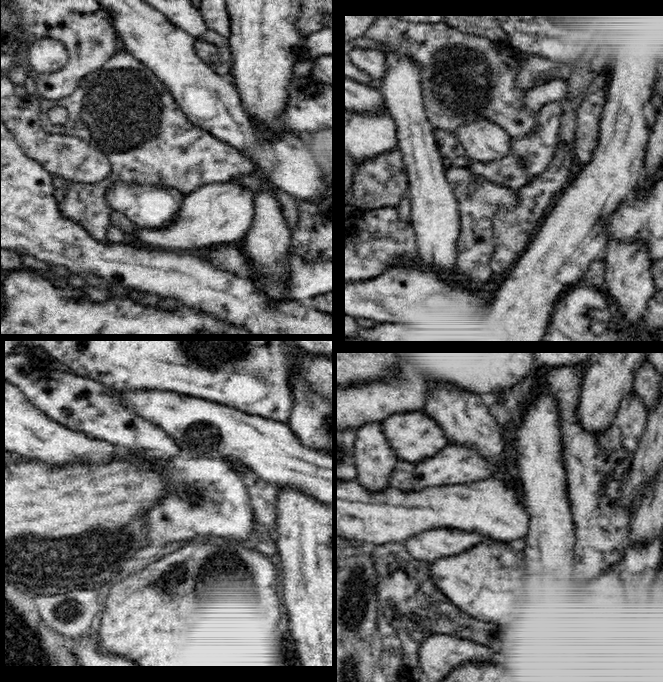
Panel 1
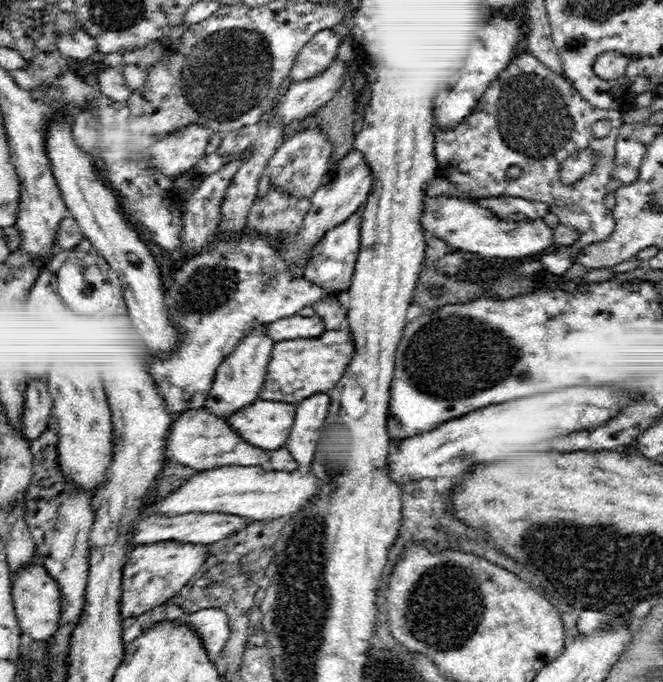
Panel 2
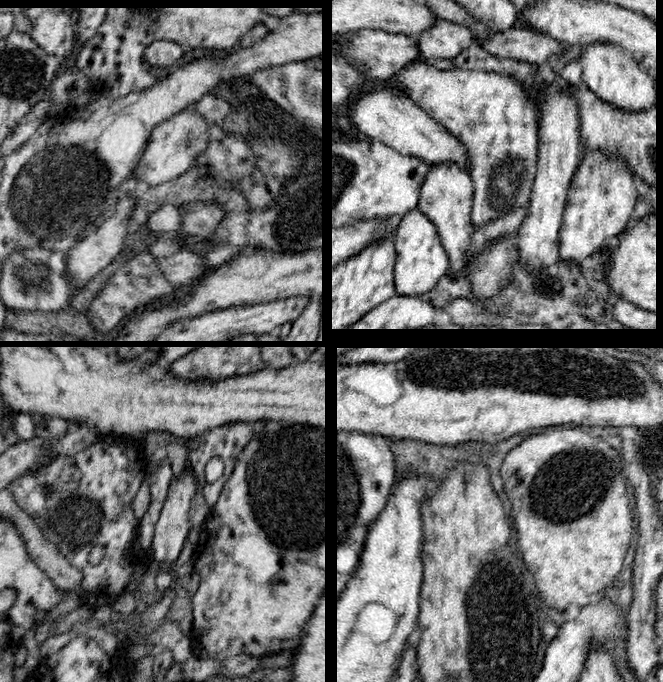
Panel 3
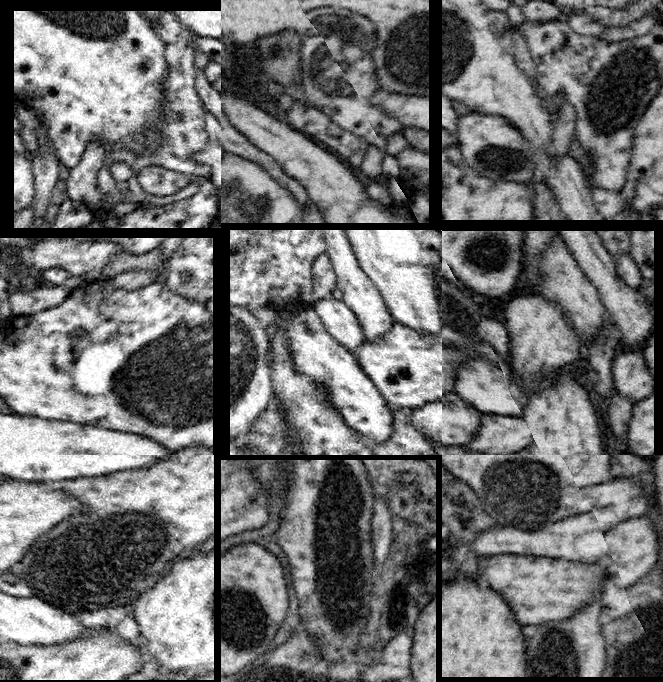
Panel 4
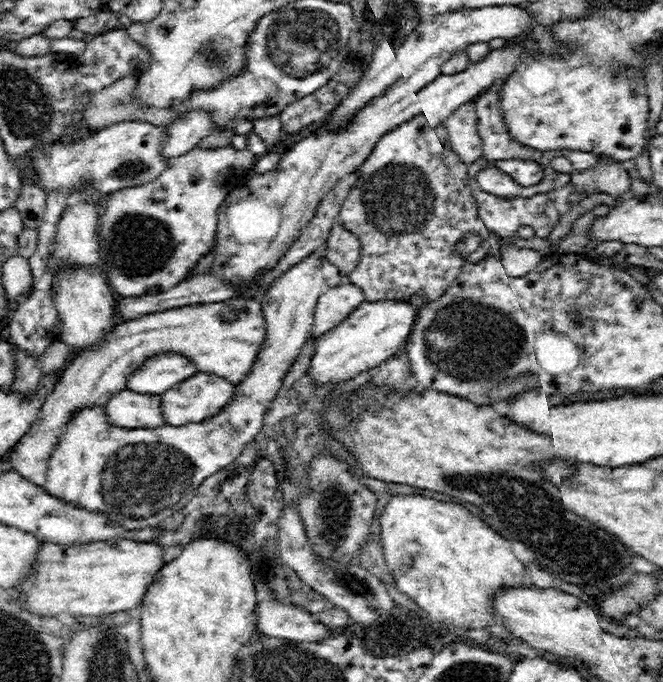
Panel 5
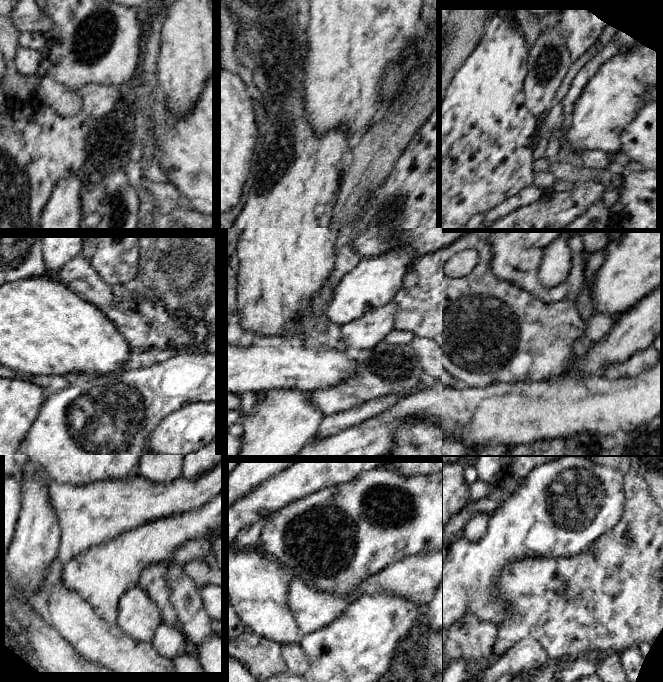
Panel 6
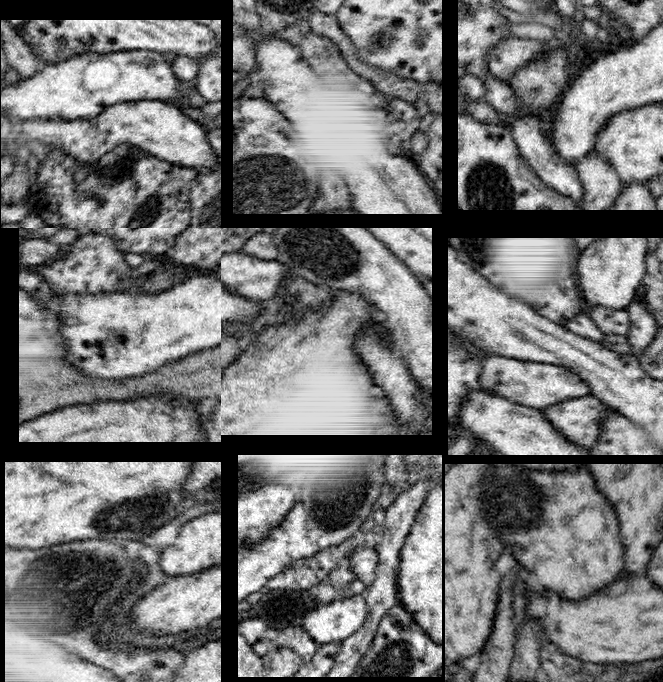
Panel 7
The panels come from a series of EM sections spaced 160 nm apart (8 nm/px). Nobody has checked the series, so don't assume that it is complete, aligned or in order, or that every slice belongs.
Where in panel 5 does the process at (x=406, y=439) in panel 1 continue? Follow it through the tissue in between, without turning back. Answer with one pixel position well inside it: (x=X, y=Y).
(x=204, y=394)

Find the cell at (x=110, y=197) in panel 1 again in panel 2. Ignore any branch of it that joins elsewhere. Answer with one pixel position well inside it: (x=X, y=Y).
(x=517, y=209)

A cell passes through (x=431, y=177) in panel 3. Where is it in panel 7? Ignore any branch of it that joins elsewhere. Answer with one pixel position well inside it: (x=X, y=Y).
(x=579, y=419)

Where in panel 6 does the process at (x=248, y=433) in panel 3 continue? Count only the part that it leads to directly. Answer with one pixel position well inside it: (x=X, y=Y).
(x=481, y=330)

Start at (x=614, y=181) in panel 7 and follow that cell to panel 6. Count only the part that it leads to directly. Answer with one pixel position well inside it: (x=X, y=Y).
(x=313, y=610)

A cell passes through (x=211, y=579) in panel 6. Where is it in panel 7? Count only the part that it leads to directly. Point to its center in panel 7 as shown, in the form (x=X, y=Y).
(x=612, y=322)

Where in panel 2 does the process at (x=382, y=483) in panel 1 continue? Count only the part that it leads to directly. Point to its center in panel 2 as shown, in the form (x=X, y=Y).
(x=309, y=416)

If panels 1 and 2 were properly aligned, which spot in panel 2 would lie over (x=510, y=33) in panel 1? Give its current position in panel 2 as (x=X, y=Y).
(x=178, y=27)

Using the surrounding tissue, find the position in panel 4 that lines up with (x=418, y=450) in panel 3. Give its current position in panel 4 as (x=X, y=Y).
(x=253, y=465)

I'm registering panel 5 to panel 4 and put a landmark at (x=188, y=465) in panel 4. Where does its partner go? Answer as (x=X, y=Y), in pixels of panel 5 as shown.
(x=464, y=438)

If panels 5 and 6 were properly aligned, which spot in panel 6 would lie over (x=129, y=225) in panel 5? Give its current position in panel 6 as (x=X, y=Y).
(x=329, y=560)

